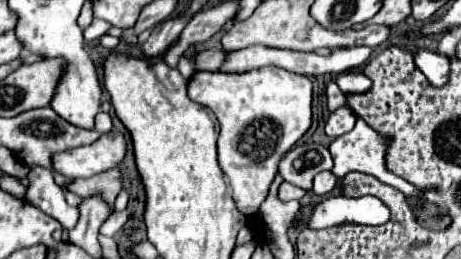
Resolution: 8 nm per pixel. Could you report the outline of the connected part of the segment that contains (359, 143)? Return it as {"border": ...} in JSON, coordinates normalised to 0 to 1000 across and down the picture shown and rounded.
{"border":[[[781,452],[772,459],[772,483],[768,483],[768,498],[764,498],[759,514],[751,514],[751,521],[742,521],[742,529],[733,529],[733,537],[720,544],[716,591],[720,591],[720,614],[725,614],[720,668],[725,668],[733,691],[742,691],[746,676],[755,676],[759,660],[777,660],[777,668],[798,668],[798,676],[820,683],[820,691],[833,699],[837,714],[850,714],[850,722],[868,730],[881,761],[902,761],[902,753],[911,753],[911,737],[907,737],[898,714],[889,714],[885,699],[859,683],[859,676],[850,676],[850,668],[842,668],[837,629],[833,629],[837,537],[829,537],[829,529],[824,529],[803,483],[794,483],[794,467],[785,467]]]}

